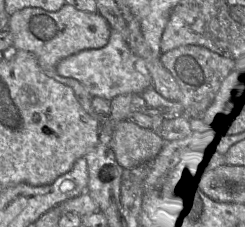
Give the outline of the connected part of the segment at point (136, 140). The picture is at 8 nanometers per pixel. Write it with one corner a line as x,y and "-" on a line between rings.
127,119
116,124
111,147
119,165
127,169
151,161
164,143
165,140
156,132

